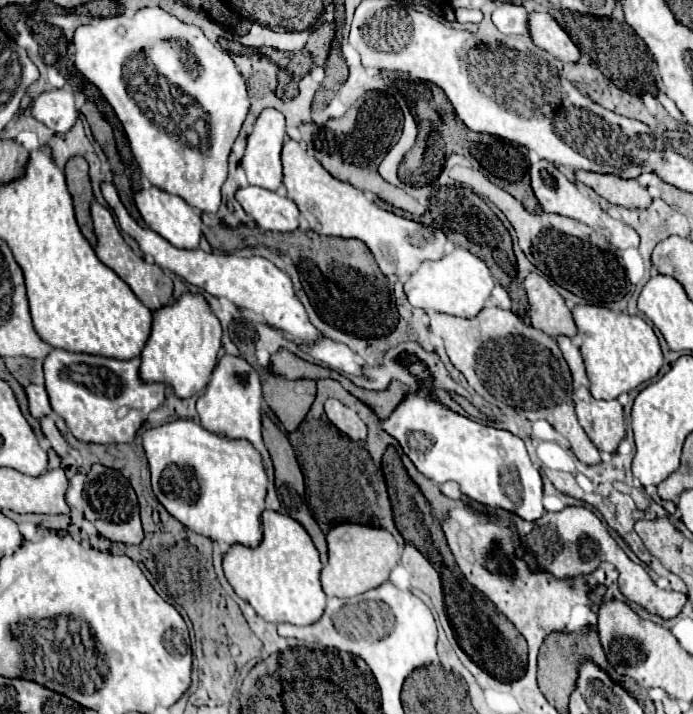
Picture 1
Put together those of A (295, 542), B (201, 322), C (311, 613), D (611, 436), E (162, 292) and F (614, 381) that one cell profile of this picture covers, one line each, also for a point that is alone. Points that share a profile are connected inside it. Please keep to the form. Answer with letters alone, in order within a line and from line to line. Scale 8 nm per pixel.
A C
B
D
E
F

